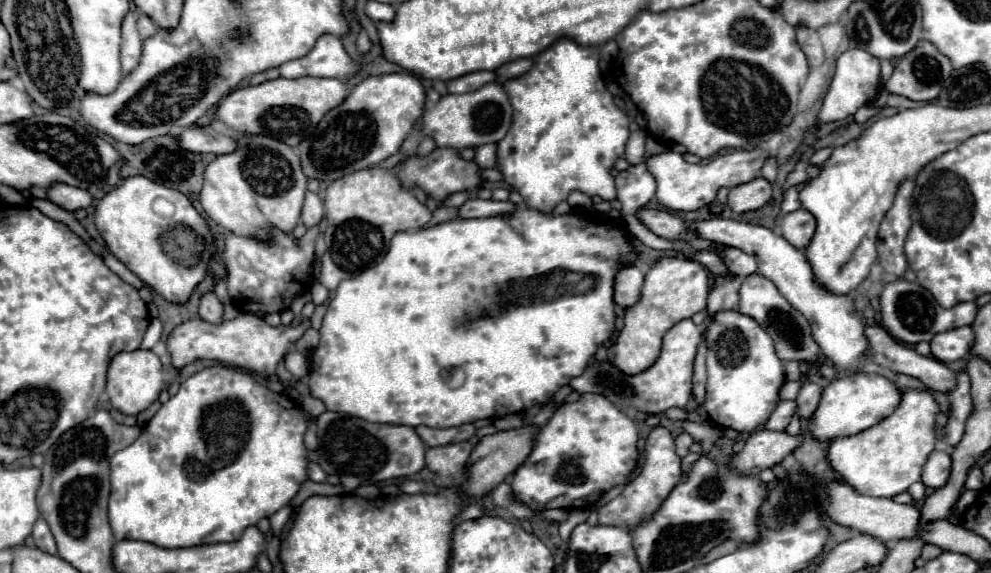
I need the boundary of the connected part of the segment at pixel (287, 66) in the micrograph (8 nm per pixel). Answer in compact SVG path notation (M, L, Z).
M323 34L311 52L303 58L289 60L279 66L283 78L303 78L303 76L319 76L319 78L349 78L359 70L359 66L347 56L343 44L333 34Z

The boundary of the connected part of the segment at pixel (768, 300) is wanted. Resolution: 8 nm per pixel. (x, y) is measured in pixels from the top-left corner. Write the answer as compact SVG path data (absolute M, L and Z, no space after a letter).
M749 274L743 278L739 288L739 312L745 316L751 316L775 342L775 350L781 360L797 360L797 362L815 362L819 346L811 336L809 322L799 314L777 290L777 286L761 276L761 274Z

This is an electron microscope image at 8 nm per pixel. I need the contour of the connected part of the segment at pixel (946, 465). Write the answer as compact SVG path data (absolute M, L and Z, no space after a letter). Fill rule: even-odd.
M935 450L923 466L921 482L929 488L939 488L947 482L947 474L951 472L951 456L943 450Z

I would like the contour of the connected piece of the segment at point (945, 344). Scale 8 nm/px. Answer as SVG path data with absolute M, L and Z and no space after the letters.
M963 326L963 328L955 328L943 334L937 334L931 340L931 352L937 360L949 364L953 360L961 360L963 356L967 358L967 354L971 352L975 334L971 326Z

